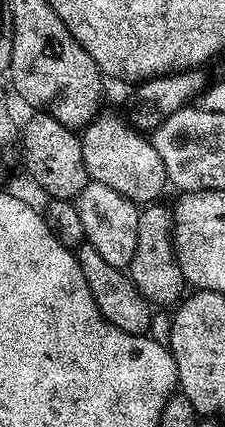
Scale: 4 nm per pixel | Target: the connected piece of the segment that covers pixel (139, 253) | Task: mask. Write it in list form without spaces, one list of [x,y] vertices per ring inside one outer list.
[[[148,205],[141,210],[138,217],[138,245],[134,248],[134,257],[127,265],[126,274],[147,303],[160,309],[168,309],[164,307],[171,308],[181,302],[186,284],[182,269],[176,260],[176,252],[172,249],[170,211],[167,206],[160,206]]]

